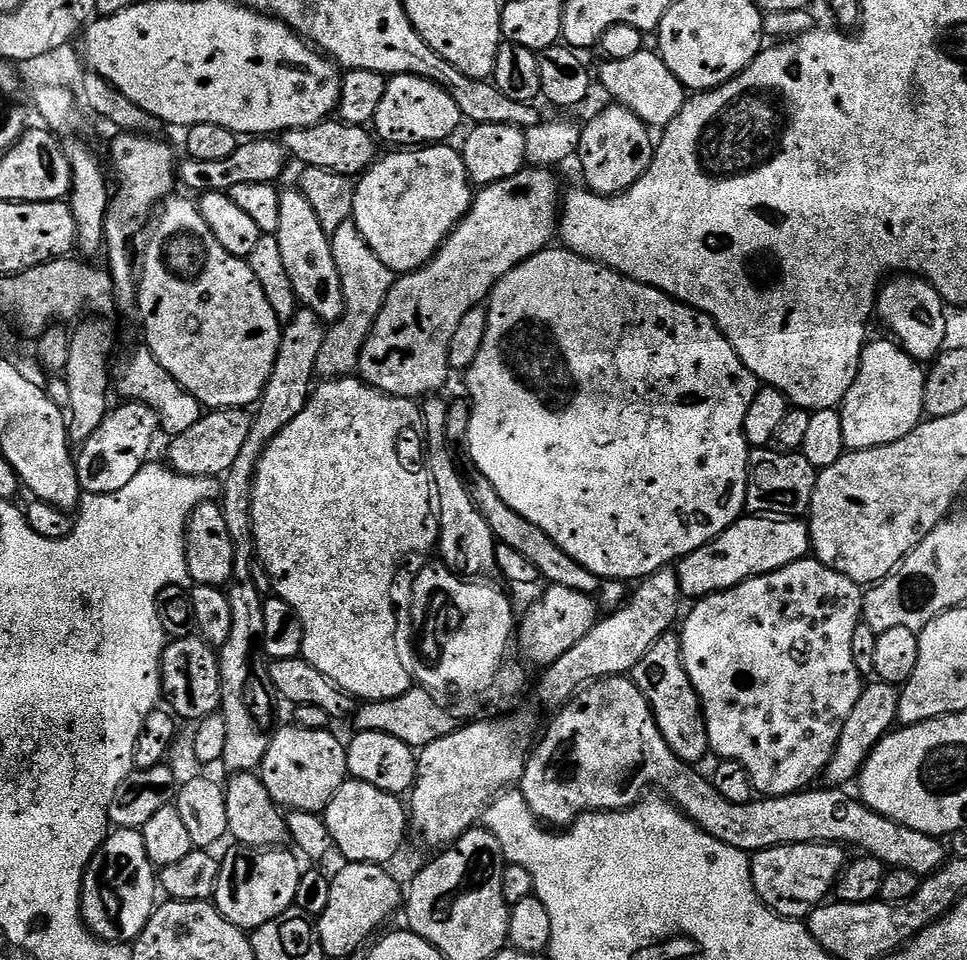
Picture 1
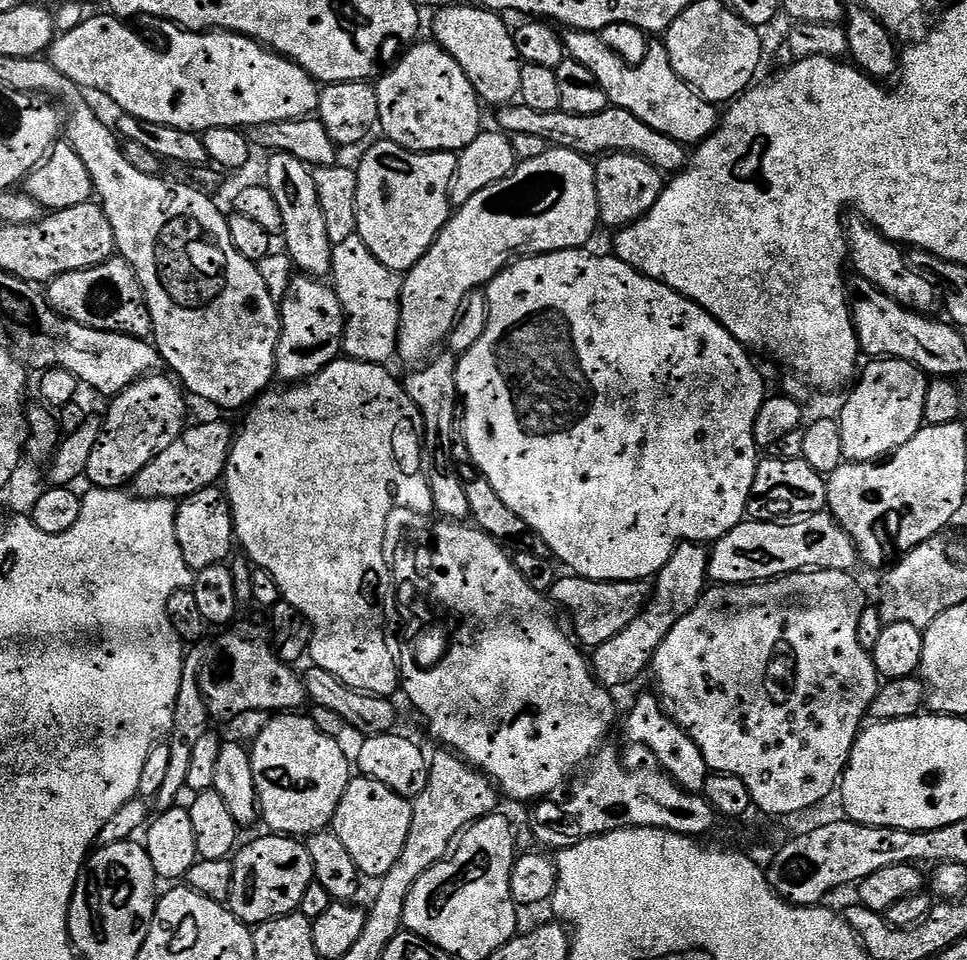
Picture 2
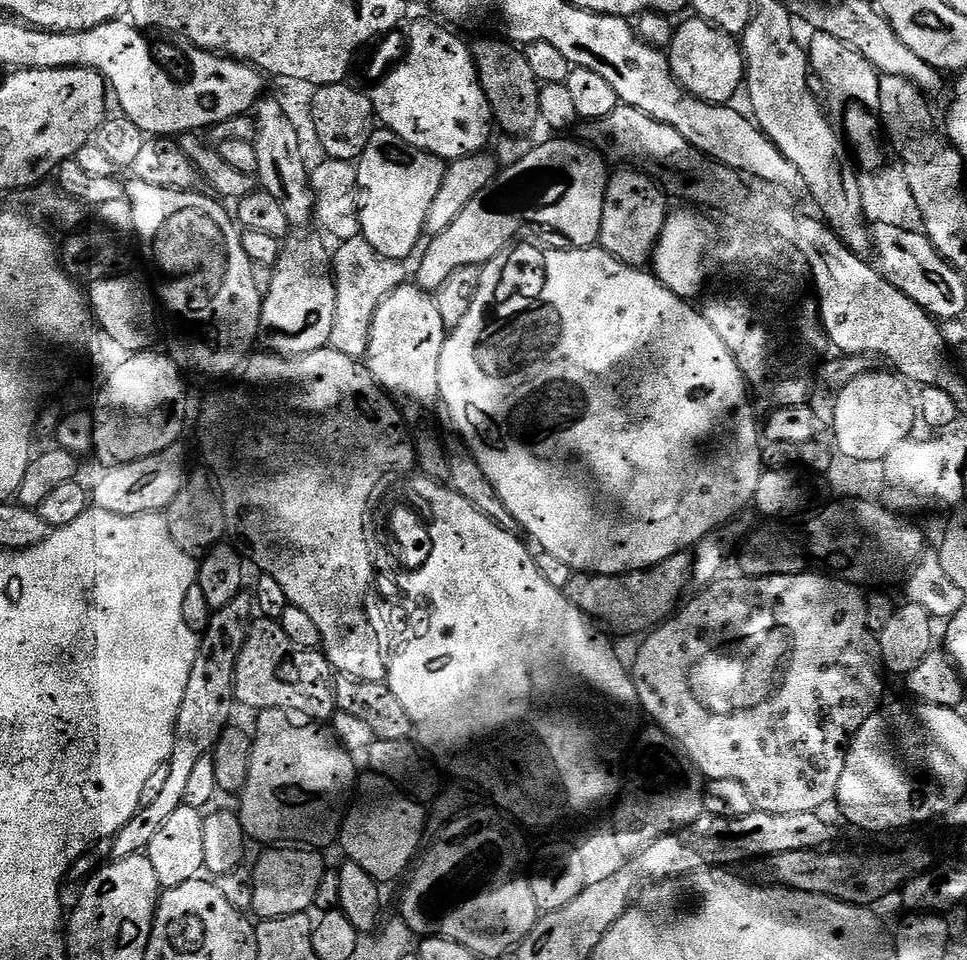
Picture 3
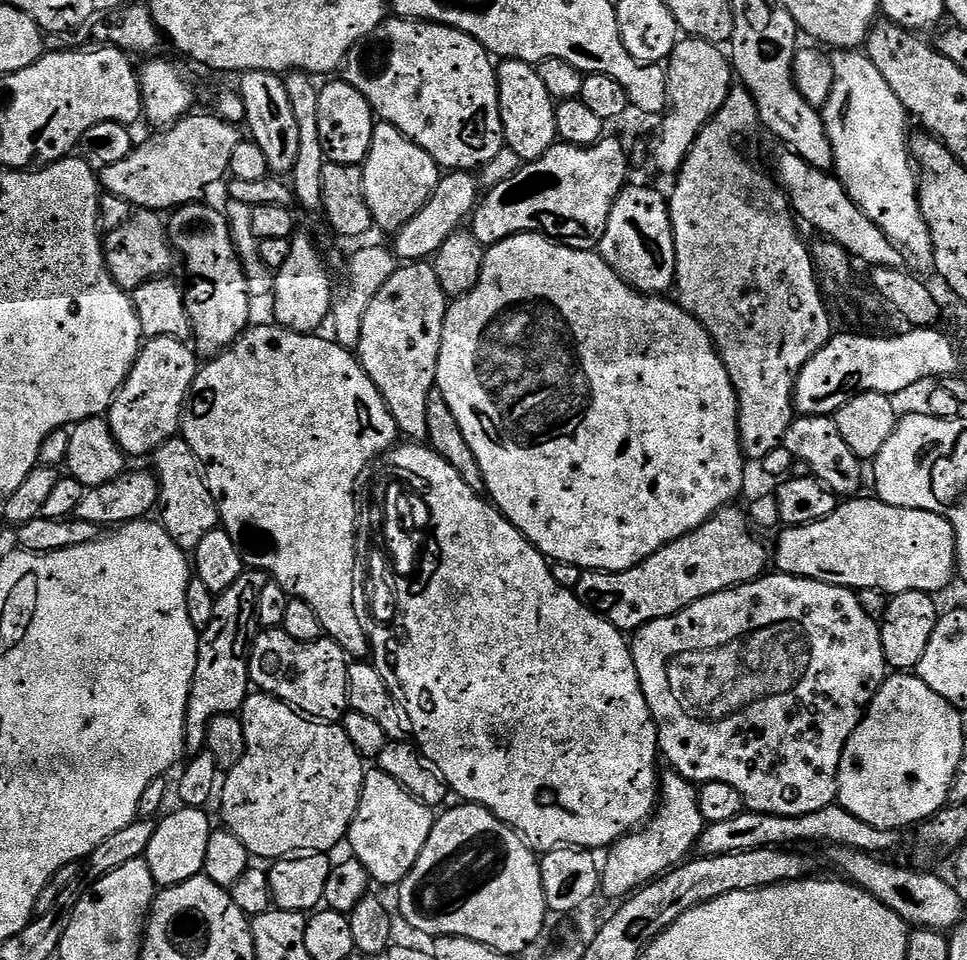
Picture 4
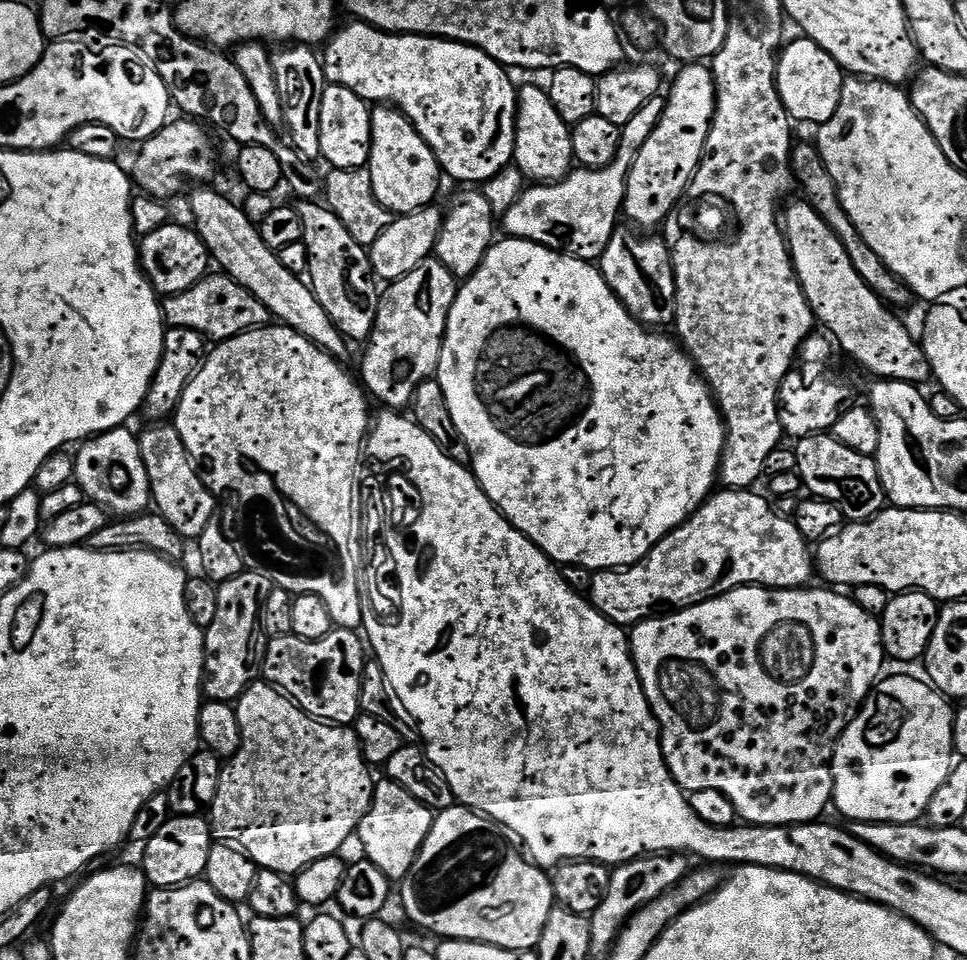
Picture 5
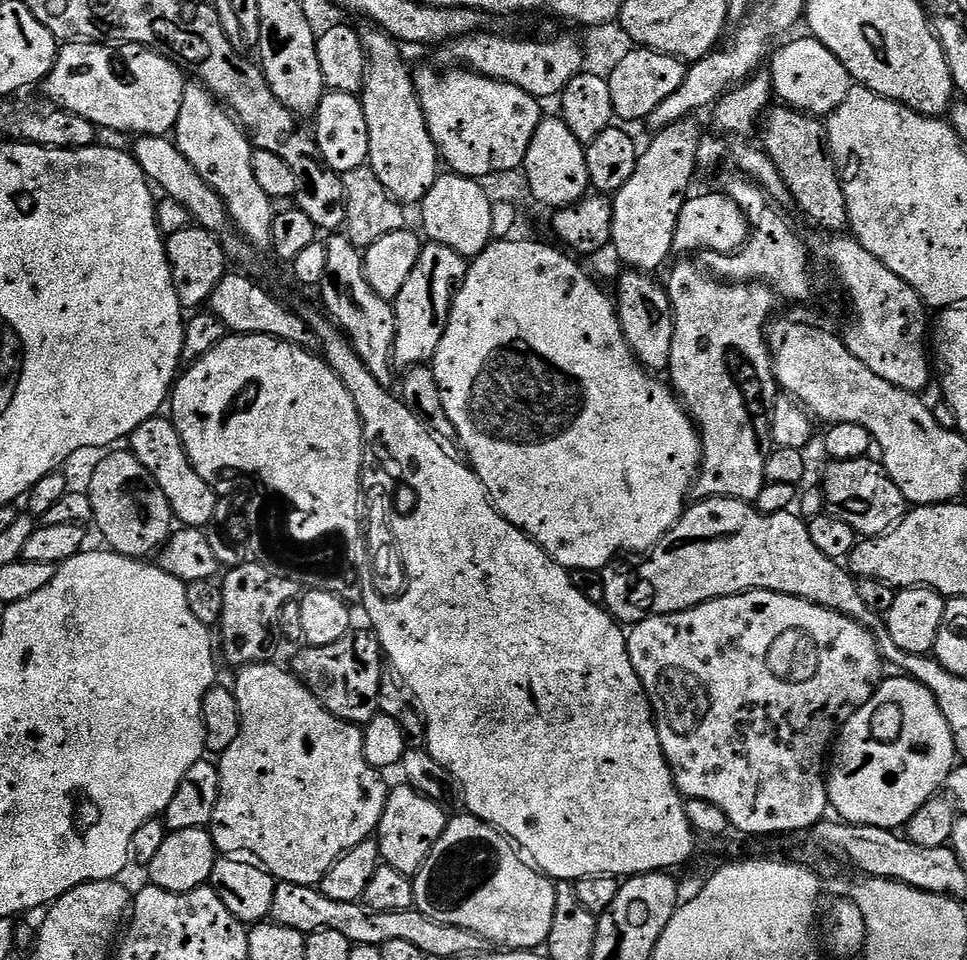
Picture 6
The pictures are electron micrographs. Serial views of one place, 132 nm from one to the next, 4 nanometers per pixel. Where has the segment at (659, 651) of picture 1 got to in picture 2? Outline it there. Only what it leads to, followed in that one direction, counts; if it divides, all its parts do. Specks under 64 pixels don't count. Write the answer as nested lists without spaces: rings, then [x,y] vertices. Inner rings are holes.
[[[649,692],[642,693],[633,702],[632,713],[628,716],[629,730],[656,755],[656,760],[660,763],[657,765],[667,772],[681,788],[688,792],[703,793],[710,769],[702,758],[702,750],[698,750],[694,738],[690,738],[684,726],[670,715],[669,709],[662,703],[659,695]]]

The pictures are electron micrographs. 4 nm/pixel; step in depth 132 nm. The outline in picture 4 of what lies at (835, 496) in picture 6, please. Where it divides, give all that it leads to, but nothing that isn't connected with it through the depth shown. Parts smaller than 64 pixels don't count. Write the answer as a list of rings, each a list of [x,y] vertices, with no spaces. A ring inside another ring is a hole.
[[[797,415],[786,430],[782,446],[790,450],[795,460],[806,462],[810,466],[812,476],[835,492],[837,497],[855,497],[859,493],[856,491],[864,484],[865,465],[860,457],[854,454],[854,450],[850,450],[850,446],[842,442],[842,434],[838,434],[838,426],[833,417]]]

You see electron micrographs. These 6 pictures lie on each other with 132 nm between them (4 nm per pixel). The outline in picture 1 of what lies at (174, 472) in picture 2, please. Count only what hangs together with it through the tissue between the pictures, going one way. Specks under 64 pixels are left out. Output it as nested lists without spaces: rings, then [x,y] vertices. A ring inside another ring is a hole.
[[[242,408],[209,411],[201,415],[200,420],[194,422],[190,430],[186,430],[186,434],[171,437],[172,445],[168,448],[167,463],[175,472],[184,476],[223,477],[230,470],[230,466],[234,466],[234,458],[238,458],[242,445],[246,443],[249,423],[249,413]]]

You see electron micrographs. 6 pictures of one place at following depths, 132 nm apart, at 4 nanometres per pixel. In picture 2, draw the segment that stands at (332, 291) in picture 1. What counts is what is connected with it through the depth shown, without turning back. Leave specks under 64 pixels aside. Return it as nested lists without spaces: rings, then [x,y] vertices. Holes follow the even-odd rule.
[[[285,152],[271,153],[267,159],[268,169],[265,170],[263,179],[270,194],[274,194],[274,202],[278,202],[278,210],[282,210],[282,239],[288,247],[284,247],[286,255],[303,275],[313,278],[327,277],[332,270],[333,245],[326,234],[326,218],[322,218],[318,190],[314,190],[312,168]]]

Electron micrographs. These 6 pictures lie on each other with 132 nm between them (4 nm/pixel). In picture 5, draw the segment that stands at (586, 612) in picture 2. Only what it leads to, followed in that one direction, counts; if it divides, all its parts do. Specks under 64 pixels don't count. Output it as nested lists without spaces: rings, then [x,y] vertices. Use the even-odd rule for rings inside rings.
[[[720,490],[708,497],[704,504],[696,513],[689,518],[685,524],[675,528],[670,535],[662,538],[653,546],[637,564],[631,564],[629,568],[617,568],[615,570],[600,570],[592,577],[592,590],[590,593],[590,603],[603,614],[606,619],[613,624],[621,626],[635,626],[642,620],[655,617],[661,610],[679,610],[689,608],[695,604],[701,604],[703,600],[711,600],[714,596],[721,596],[724,592],[729,592],[735,588],[747,588],[749,586],[759,586],[761,588],[803,588],[811,585],[812,572],[814,576],[814,552],[810,547],[810,541],[798,530],[795,519],[791,516],[782,516],[776,511],[773,501],[767,495],[759,496],[756,490]]]

